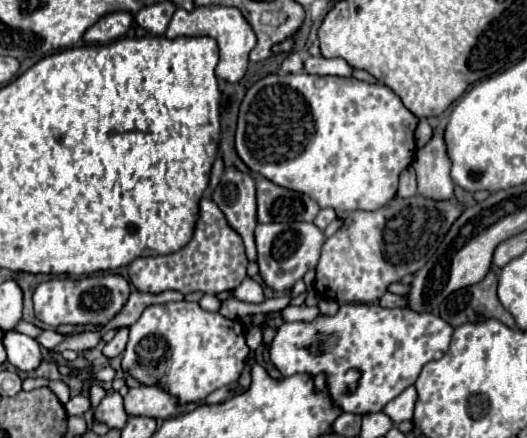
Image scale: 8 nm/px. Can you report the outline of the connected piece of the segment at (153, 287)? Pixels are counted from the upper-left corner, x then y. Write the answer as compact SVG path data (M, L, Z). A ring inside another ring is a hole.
M203 198L199 204L199 220L191 242L167 256L137 258L129 264L129 280L139 292L161 294L165 290L177 290L181 294L203 292L219 294L235 290L247 276L247 256L241 236L223 220L223 212L211 198Z

